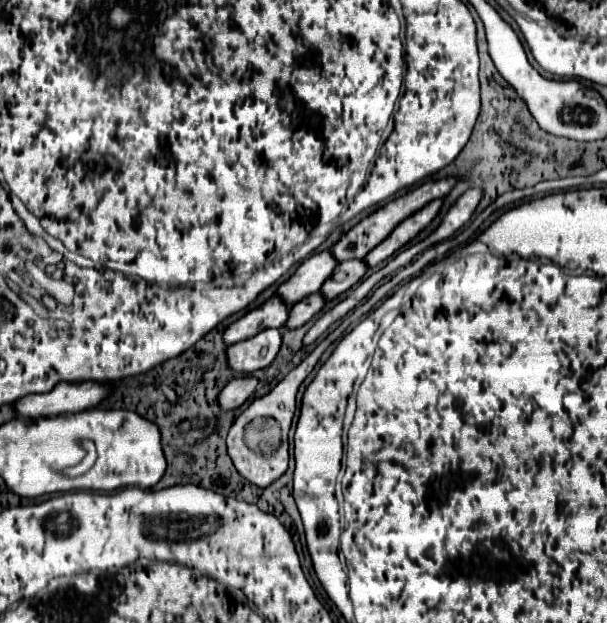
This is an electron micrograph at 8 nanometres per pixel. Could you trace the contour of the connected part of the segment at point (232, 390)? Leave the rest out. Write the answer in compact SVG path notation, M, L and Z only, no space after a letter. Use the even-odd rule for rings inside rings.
M242 377L242 379L234 379L232 383L228 383L218 397L218 405L222 409L238 409L256 389L258 381L254 377Z

